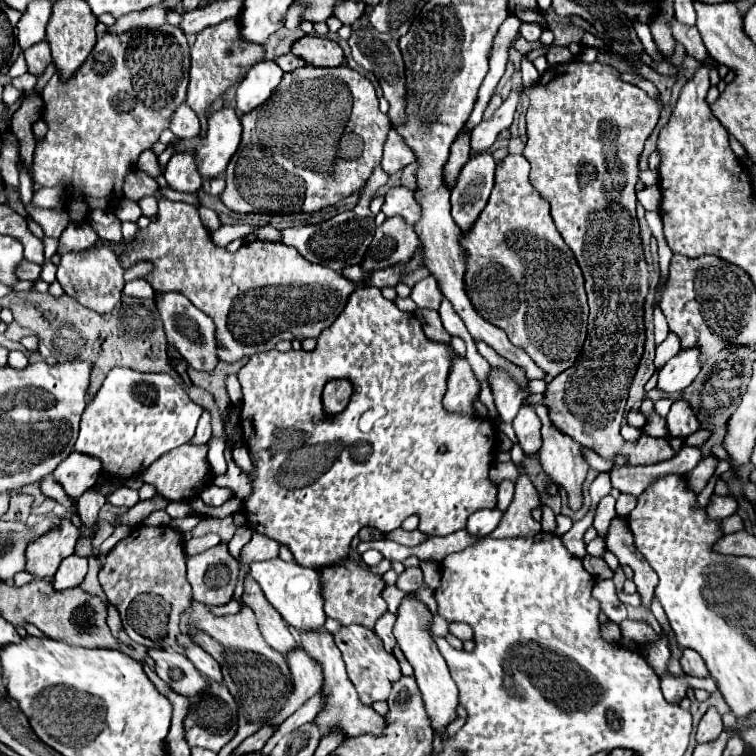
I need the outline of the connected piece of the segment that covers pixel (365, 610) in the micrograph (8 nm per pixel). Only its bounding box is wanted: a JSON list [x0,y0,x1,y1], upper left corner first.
[319,559,387,629]

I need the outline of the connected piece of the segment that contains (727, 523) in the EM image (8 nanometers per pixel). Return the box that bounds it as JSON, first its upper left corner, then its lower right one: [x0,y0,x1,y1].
[720,513,743,534]

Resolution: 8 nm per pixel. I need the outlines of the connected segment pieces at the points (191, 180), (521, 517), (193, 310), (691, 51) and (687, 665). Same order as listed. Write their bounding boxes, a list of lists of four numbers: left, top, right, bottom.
[[163,157,203,193],[491,471,541,537],[155,293,217,371],[671,19,709,61],[679,649,709,677]]

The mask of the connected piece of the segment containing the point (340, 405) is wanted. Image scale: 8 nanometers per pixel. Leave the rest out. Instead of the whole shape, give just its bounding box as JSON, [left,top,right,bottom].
[323,379,353,415]

